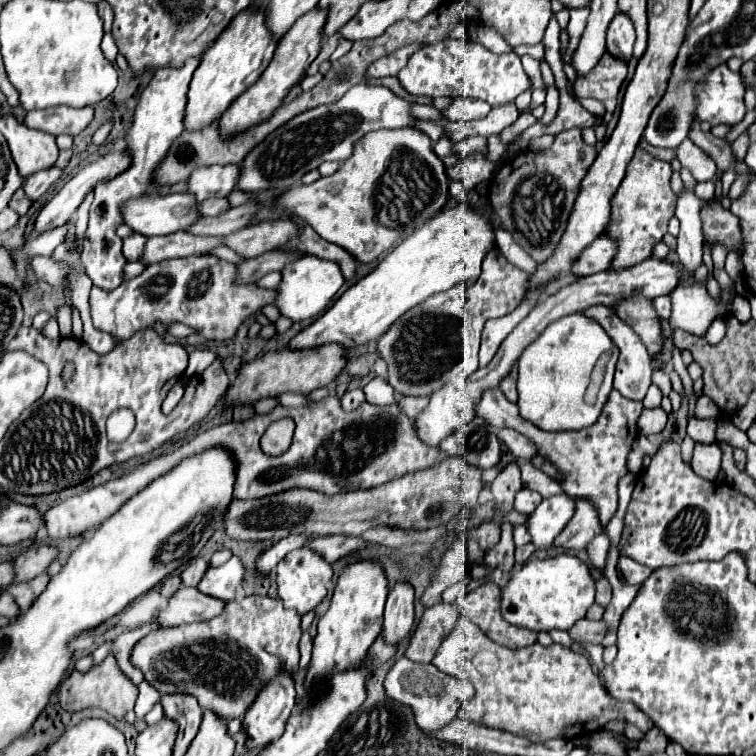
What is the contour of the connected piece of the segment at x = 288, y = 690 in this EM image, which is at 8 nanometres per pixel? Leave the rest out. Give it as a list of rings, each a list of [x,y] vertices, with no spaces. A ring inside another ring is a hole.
[[[288,672],[278,674],[254,700],[244,716],[246,748],[264,748],[284,734],[284,724],[296,706],[294,680]]]

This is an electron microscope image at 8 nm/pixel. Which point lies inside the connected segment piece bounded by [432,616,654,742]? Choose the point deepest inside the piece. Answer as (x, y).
(538, 692)

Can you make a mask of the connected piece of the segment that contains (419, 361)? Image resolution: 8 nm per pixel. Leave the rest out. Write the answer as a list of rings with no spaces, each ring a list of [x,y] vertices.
[[[492,248],[474,284],[464,286],[462,282],[454,290],[426,298],[402,314],[378,340],[378,352],[388,364],[388,384],[404,396],[430,396],[458,374],[472,374],[478,368],[478,346],[486,320],[510,314],[522,302],[526,284],[528,274]]]

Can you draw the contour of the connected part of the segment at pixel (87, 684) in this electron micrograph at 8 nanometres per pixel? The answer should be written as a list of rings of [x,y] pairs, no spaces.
[[[108,654],[100,664],[96,664],[88,672],[74,670],[72,676],[68,676],[60,684],[60,704],[64,710],[70,710],[70,712],[96,706],[112,714],[116,720],[124,720],[126,714],[134,710],[136,698],[138,698],[138,686],[120,670],[114,654]]]

